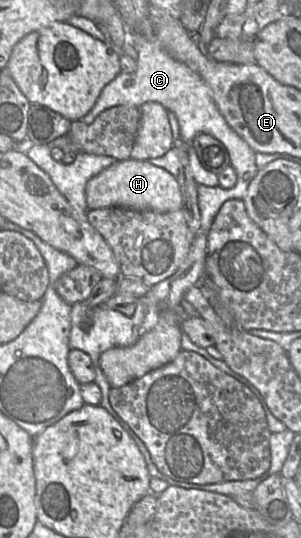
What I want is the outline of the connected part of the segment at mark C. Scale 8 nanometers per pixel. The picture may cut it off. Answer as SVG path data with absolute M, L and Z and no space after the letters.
M128 31L129 41L137 51L136 70L133 73L120 72L101 90L92 109L79 121L90 124L104 110L114 106L140 107L145 102L160 103L167 111L175 114L179 125L179 138L185 144L191 144L199 133L212 135L227 149L230 166L236 172L236 184L230 189L220 186L210 187L197 184L198 207L201 216L201 230L208 232L215 216L224 202L230 199L243 199L250 181L258 168L255 164L255 152L232 130L219 112L212 92L202 77L184 63L173 58L150 37Z

